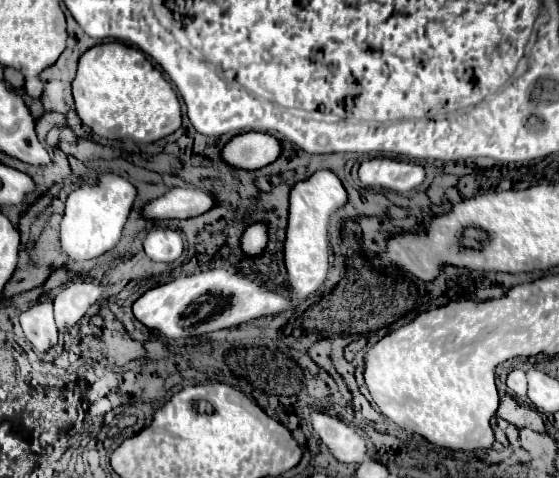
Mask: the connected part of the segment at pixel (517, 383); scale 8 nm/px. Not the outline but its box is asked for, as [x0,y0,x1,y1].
[507,369,527,397]

